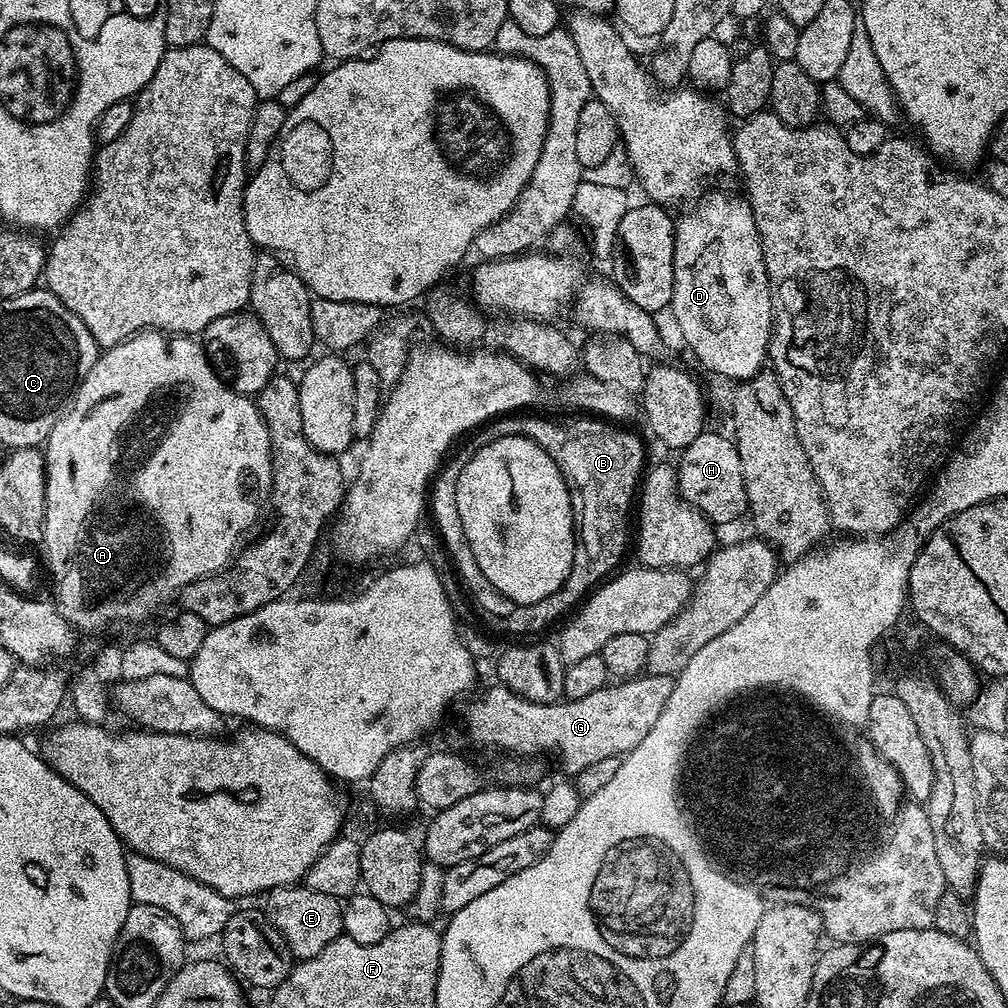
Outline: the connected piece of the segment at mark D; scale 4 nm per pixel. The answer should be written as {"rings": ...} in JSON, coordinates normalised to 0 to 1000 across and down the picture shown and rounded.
{"rings":[[[699,189],[697,193],[686,203],[688,206],[685,207],[676,218],[672,217],[670,219],[669,288],[667,289],[665,311],[667,310],[668,315],[671,316],[672,323],[675,324],[676,335],[683,340],[684,347],[690,352],[691,359],[694,360],[700,368],[707,369],[710,373],[719,373],[720,376],[726,377],[725,379],[733,379],[735,377],[742,377],[748,371],[756,368],[762,357],[762,340],[766,338],[766,297],[764,296],[764,284],[760,276],[760,260],[756,256],[756,240],[752,232],[752,224],[748,220],[746,205],[742,203],[741,197],[734,195],[733,198],[732,195],[725,194],[722,190],[701,190],[702,189]]]}

